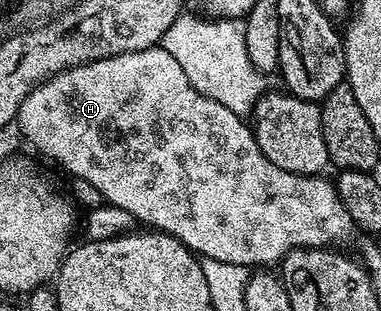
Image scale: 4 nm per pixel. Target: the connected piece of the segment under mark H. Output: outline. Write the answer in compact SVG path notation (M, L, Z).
M162 45L150 46L141 52L125 52L117 56L86 62L47 78L34 86L19 106L17 130L20 135L24 134L41 153L48 154L49 157L60 162L69 173L73 174L74 179L91 184L104 203L127 209L136 223L144 222L147 225L144 227L171 234L177 240L184 242L196 255L211 257L214 261L225 261L226 264L248 268L267 268L270 267L267 266L270 262L278 263L291 250L296 250L300 246L339 248L344 245L342 242L349 241L357 234L349 212L345 212L345 204L341 204L337 196L334 181L326 182L323 179L325 177L314 174L294 174L291 171L283 171L272 161L267 160L261 148L258 147L257 140L252 134L252 127L245 121L244 115L229 112L225 104L217 104L217 100L197 92L197 88L189 84L189 76L181 72L181 64L177 64L177 60L173 60L173 56L163 50Z

